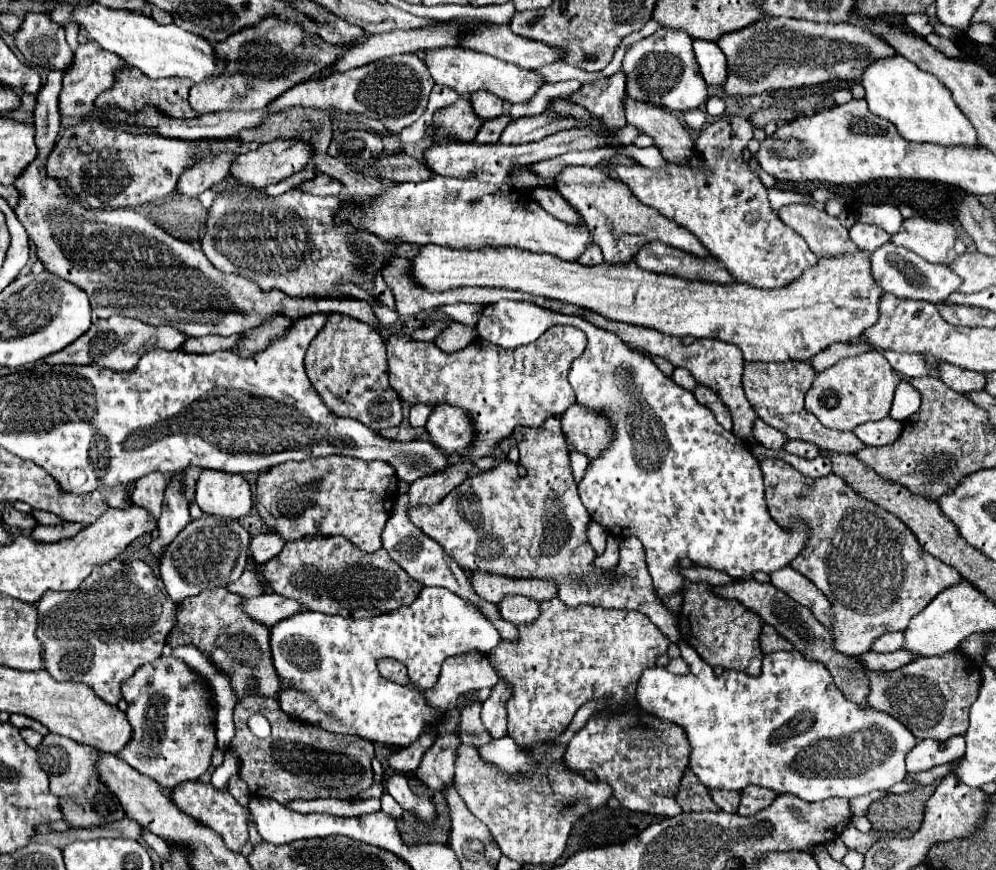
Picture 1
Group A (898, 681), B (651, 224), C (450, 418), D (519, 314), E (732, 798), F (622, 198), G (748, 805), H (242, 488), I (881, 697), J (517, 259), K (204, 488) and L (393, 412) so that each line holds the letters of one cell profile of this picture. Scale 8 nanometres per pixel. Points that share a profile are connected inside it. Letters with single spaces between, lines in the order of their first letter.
A I
B F
C
D
E
G
H K
J
L

